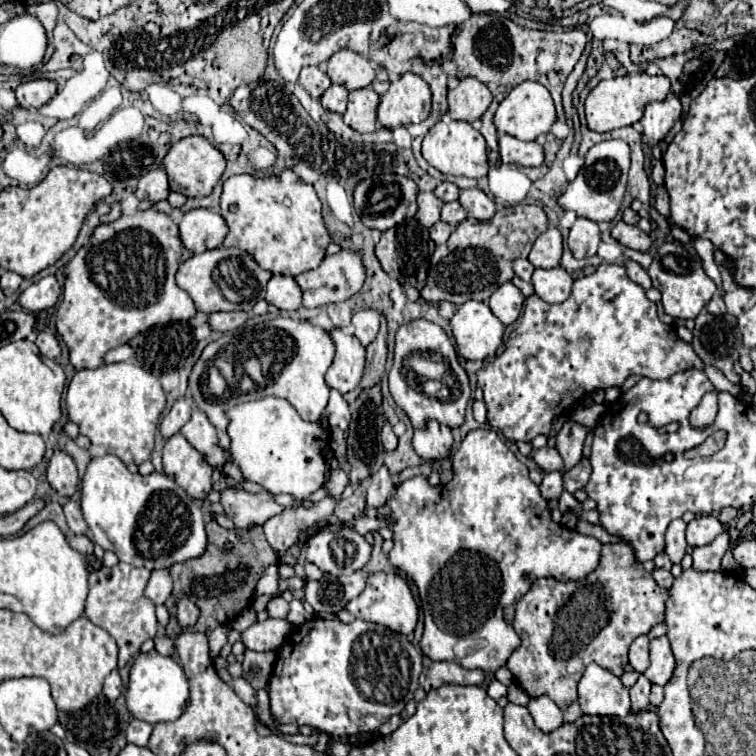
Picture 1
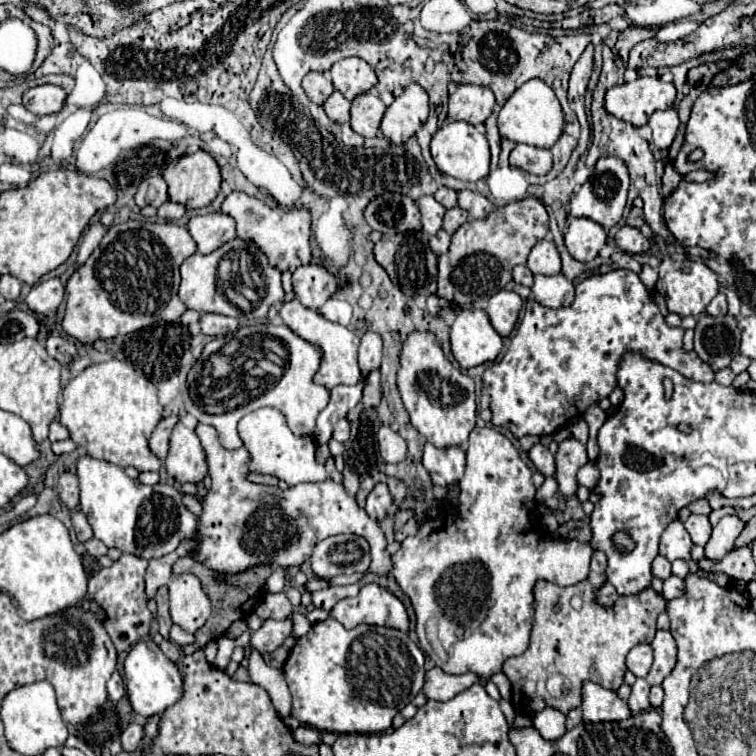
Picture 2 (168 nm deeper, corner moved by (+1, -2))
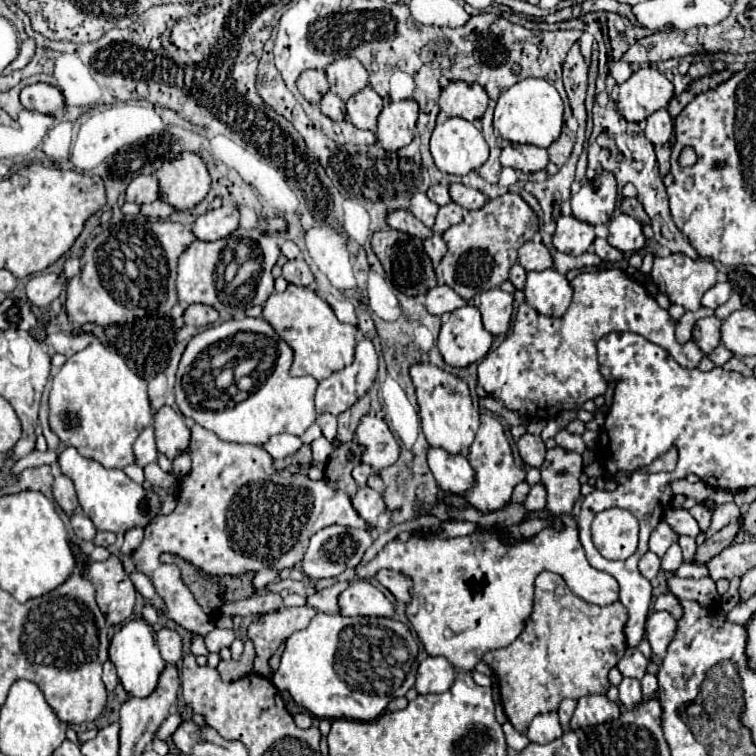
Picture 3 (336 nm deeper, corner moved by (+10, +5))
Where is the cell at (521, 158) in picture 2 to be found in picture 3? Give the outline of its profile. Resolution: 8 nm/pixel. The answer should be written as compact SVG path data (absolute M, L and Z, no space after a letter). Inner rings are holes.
M510 144L502 150L502 166L510 166L520 172L538 172L548 164L548 152L538 146L528 144Z

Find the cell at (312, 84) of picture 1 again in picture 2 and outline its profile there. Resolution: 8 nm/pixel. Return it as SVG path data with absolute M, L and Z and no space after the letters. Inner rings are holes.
M307 73L305 79L303 79L303 89L307 93L307 97L317 103L317 105L323 105L327 101L327 97L333 93L333 83L331 79L325 75L325 73Z

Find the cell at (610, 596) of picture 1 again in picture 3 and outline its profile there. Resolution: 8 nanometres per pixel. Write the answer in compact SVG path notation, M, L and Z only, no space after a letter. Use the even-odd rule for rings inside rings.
M554 572L538 574L534 588L532 614L520 636L510 646L484 654L484 662L498 676L504 712L520 734L526 734L536 714L556 712L564 698L606 694L608 672L626 652L626 608L620 602L602 606L596 616L596 606L578 598Z

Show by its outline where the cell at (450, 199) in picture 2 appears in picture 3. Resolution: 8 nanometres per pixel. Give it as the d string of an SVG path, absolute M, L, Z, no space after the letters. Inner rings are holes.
M440 184L430 186L430 190L428 190L428 198L430 198L432 202L436 202L438 206L444 206L444 204L448 204L448 202L452 200L450 194L448 194L448 188L446 188L446 186L440 186Z

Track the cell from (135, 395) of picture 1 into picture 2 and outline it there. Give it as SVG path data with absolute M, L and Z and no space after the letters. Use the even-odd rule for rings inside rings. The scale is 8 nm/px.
M117 359L95 363L73 377L63 389L63 403L59 407L59 419L71 431L71 439L85 447L91 457L105 459L119 467L133 465L139 471L159 471L159 461L149 447L149 437L161 421L161 413L163 407L157 401L157 387L143 373L137 373L129 363Z

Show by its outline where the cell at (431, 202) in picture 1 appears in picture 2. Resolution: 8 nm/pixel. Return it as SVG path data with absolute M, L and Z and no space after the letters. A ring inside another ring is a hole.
M425 195L419 199L419 211L421 211L423 233L435 235L441 229L441 219L445 215L445 207L439 201L435 201L435 197Z

